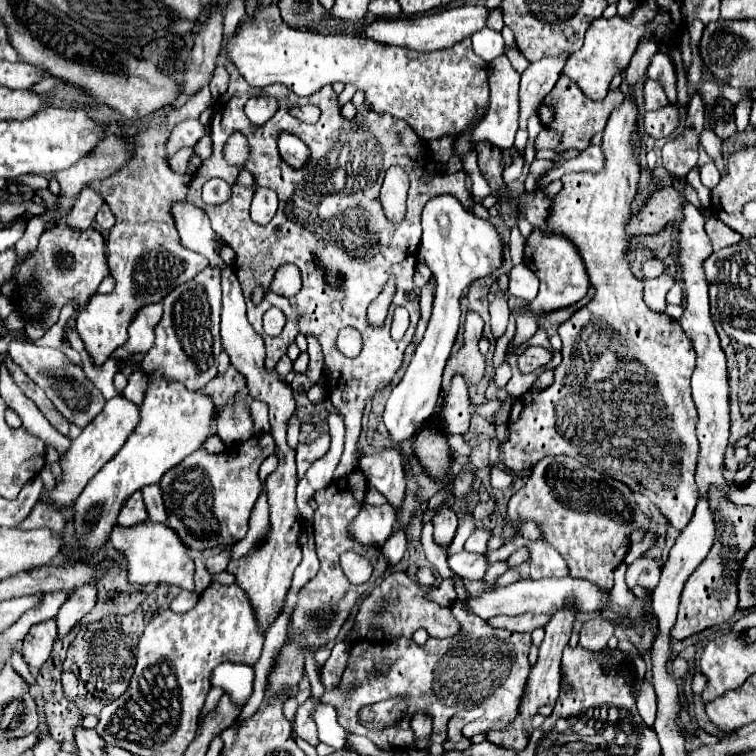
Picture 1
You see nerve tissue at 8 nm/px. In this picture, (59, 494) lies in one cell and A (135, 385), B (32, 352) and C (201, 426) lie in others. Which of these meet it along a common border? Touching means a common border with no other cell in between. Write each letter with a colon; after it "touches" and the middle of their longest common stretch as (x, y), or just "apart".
A: touches (130, 399)
B: touches (96, 415)
C: touches (111, 457)

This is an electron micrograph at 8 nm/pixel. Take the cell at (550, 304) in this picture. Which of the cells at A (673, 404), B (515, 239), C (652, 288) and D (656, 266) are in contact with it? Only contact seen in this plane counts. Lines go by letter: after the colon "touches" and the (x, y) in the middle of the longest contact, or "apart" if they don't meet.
A: touches (576, 251)
B: touches (524, 248)
C: apart
D: apart

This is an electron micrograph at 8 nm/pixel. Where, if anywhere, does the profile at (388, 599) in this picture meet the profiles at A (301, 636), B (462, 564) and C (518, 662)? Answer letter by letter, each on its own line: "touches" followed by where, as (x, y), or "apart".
A: touches (379, 579)
B: apart
C: touches (451, 635)

